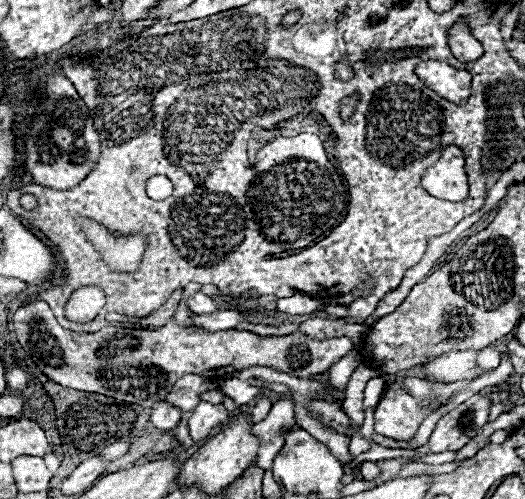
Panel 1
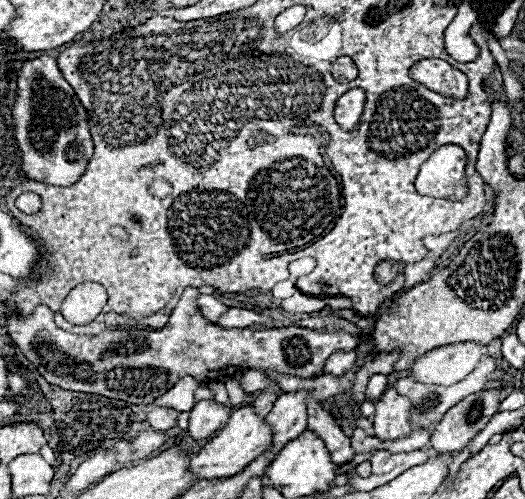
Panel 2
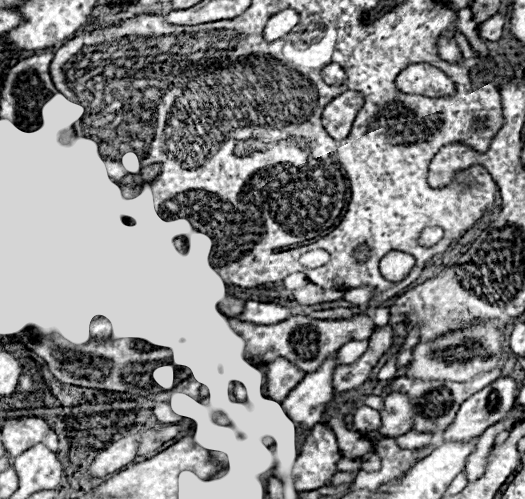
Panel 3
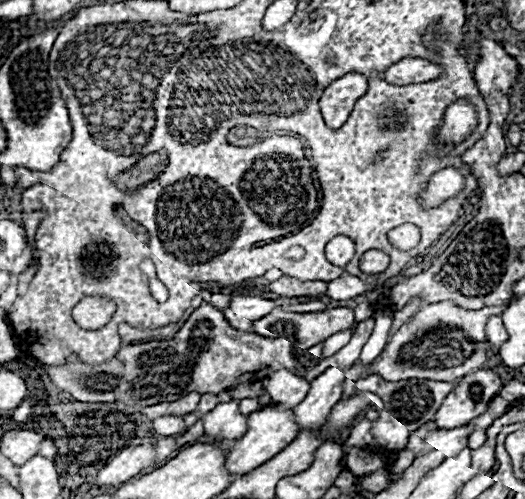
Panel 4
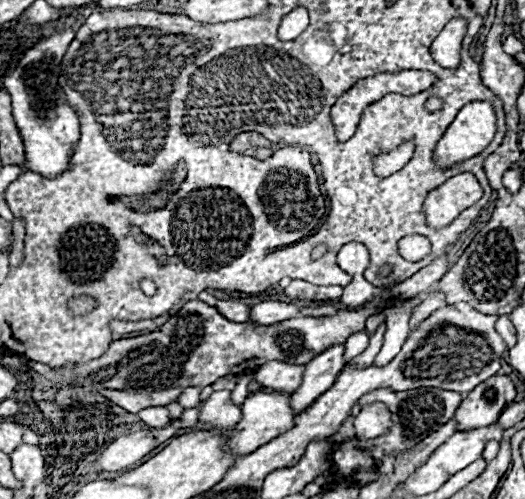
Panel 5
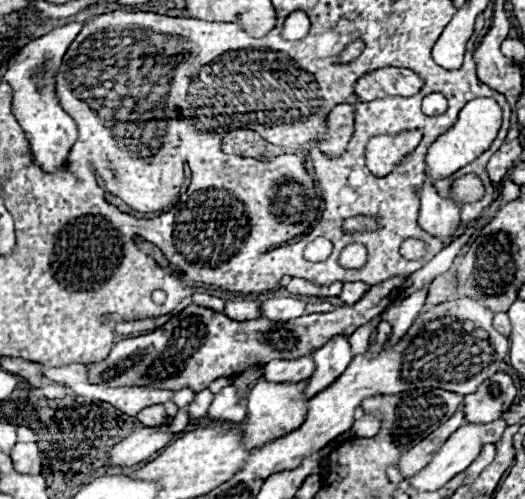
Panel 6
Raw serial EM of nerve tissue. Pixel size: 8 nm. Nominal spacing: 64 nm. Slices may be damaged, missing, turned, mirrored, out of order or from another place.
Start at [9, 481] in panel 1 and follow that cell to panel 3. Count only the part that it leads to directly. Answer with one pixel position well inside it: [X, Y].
[6, 484]

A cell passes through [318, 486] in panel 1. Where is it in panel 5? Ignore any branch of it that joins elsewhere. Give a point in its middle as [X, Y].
[317, 459]

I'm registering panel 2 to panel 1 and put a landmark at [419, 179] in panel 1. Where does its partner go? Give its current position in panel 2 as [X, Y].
[419, 179]

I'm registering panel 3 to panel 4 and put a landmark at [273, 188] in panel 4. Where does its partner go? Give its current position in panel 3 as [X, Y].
[295, 191]

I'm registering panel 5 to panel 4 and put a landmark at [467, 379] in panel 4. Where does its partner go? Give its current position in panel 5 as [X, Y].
[479, 387]

